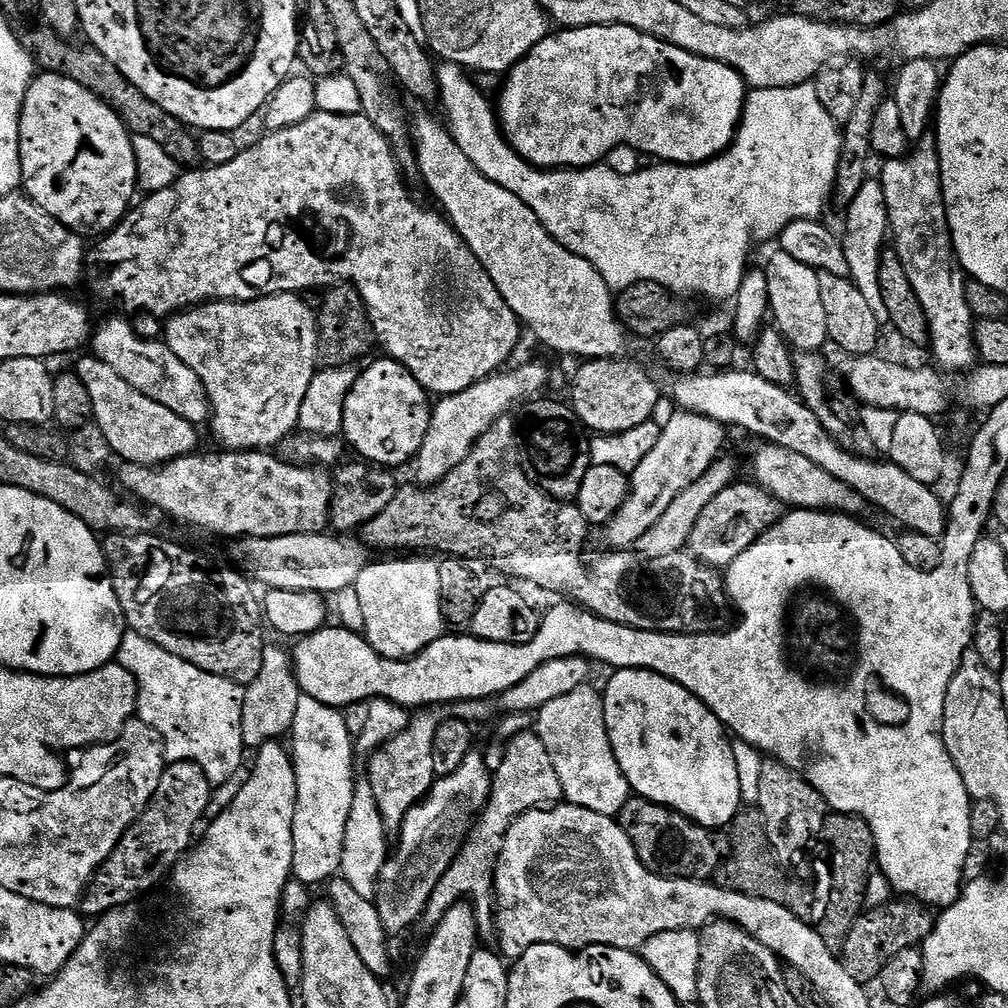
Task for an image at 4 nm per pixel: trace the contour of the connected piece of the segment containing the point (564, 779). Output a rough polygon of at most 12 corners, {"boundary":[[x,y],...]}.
{"boundary":[[591,683],[534,731],[564,800],[616,818],[630,789]]}

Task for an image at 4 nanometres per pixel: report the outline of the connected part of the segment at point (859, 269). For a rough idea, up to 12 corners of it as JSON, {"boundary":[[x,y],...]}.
{"boundary":[[869,178],[846,209],[850,279],[886,324],[878,286],[890,233],[886,194]]}

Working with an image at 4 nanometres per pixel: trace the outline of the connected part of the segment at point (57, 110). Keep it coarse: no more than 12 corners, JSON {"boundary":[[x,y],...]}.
{"boundary":[[40,72],[20,111],[28,199],[81,234],[138,192],[132,137],[86,86]]}

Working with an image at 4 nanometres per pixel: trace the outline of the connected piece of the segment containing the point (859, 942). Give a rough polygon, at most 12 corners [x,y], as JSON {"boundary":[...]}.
{"boundary":[[908,898],[861,912],[842,961],[865,986],[934,927]]}

